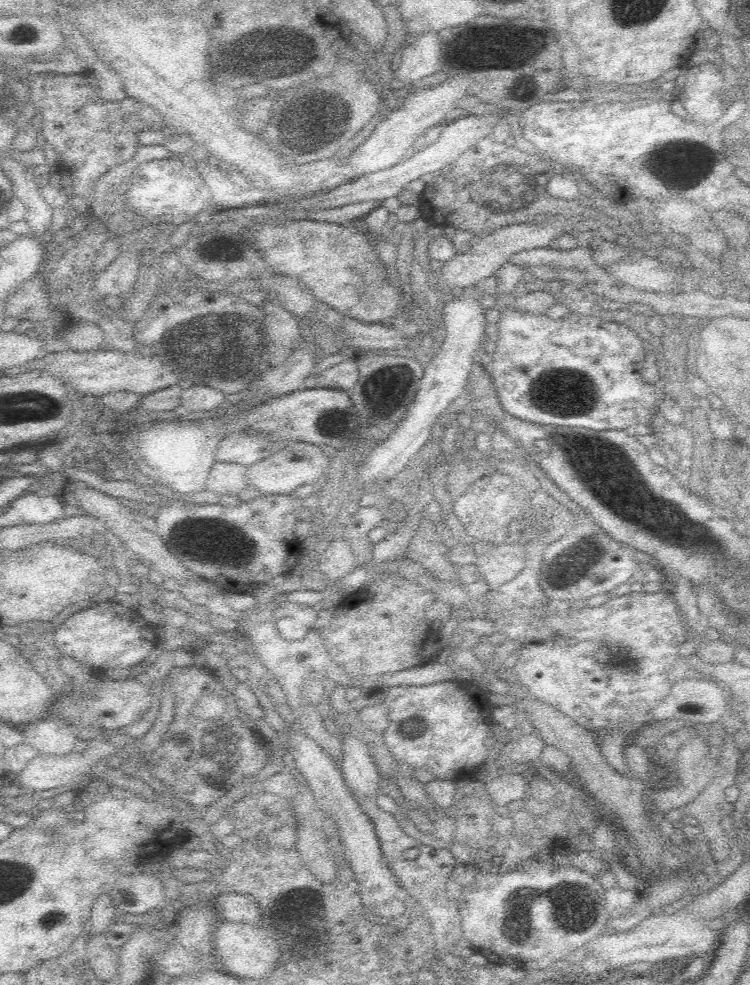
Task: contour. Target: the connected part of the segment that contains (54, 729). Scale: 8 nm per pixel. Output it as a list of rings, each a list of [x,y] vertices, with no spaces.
[[[56,718],[39,719],[37,723],[30,723],[23,732],[24,742],[35,748],[39,756],[64,756],[72,751],[74,744],[82,735],[76,728],[70,730],[67,725],[57,725],[54,720]]]

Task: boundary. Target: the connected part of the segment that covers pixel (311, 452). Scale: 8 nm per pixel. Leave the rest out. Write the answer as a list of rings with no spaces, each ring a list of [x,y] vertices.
[[[294,444],[292,448],[282,448],[274,456],[268,456],[266,460],[252,464],[246,470],[246,482],[266,494],[290,494],[298,486],[304,486],[304,484],[312,482],[314,478],[318,480],[326,466],[328,466],[328,454],[322,452],[322,446]]]

